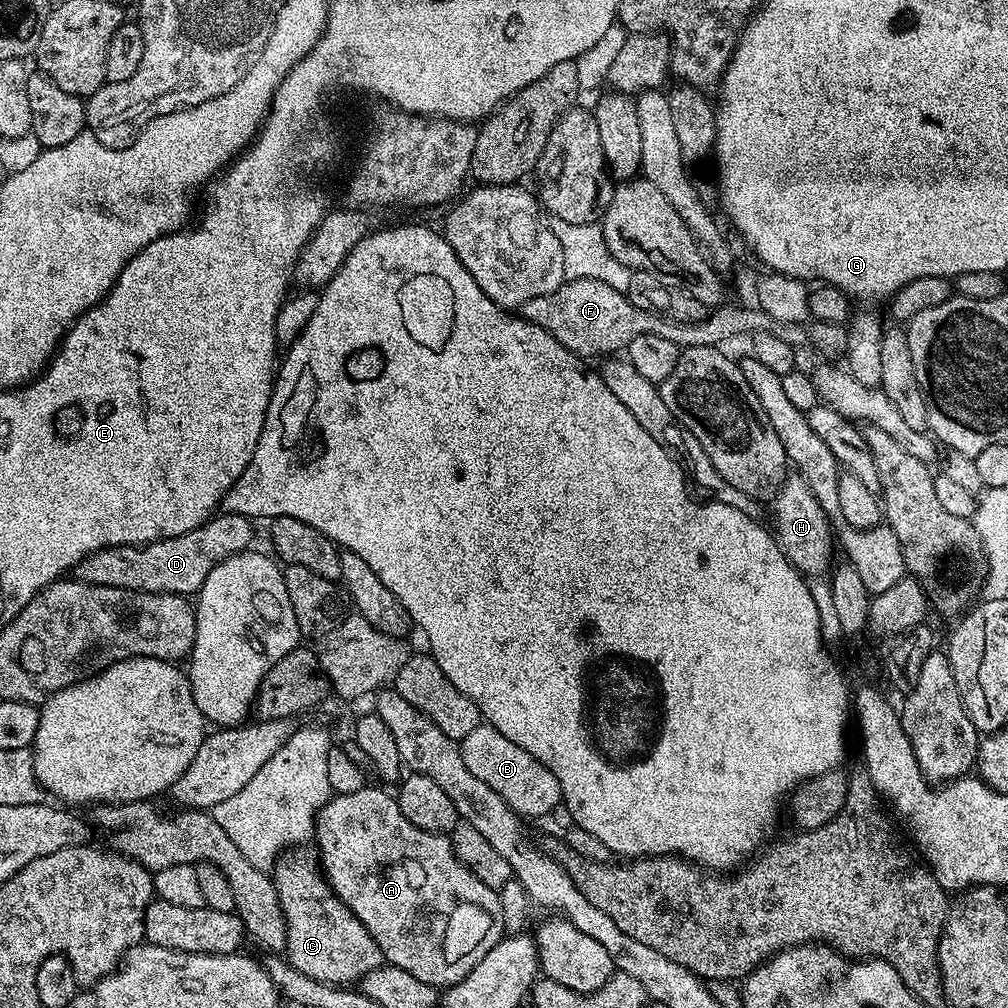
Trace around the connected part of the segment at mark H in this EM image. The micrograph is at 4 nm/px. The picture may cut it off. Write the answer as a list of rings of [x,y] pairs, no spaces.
[[[789,474],[784,478],[784,484],[777,494],[774,507],[776,507],[776,528],[774,535],[780,543],[784,557],[794,565],[805,577],[820,576],[833,567],[832,544],[834,548],[834,532],[830,527],[827,514],[818,506],[818,498],[806,486],[806,482],[799,474]]]

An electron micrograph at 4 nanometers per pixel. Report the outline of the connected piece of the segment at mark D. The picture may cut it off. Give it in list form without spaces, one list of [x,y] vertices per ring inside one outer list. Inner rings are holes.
[[[233,512],[216,514],[201,528],[190,530],[178,538],[126,548],[103,548],[97,552],[91,552],[87,558],[76,565],[74,572],[79,579],[85,580],[88,584],[114,586],[123,588],[126,592],[172,592],[175,596],[187,597],[188,592],[199,593],[201,586],[206,582],[206,574],[210,574],[214,566],[218,566],[220,562],[234,554],[249,551],[253,547],[252,524],[253,521],[249,517],[239,516]]]

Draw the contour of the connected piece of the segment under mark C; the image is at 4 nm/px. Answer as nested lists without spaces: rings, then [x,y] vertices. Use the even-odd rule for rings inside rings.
[[[308,846],[285,851],[276,862],[278,902],[286,918],[286,959],[302,974],[323,984],[352,986],[385,963],[378,942],[362,922],[336,897],[321,869],[317,853]]]

